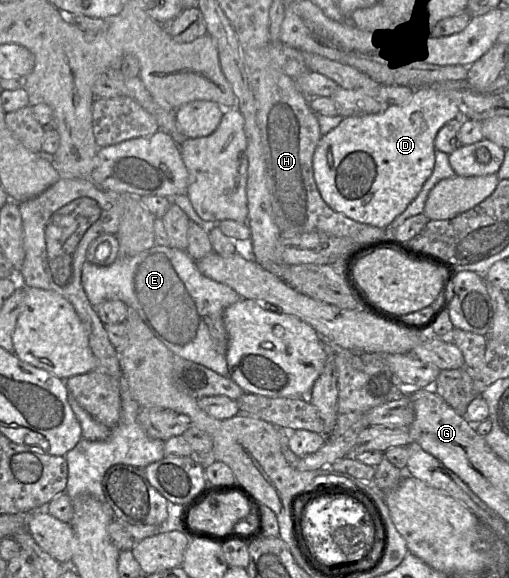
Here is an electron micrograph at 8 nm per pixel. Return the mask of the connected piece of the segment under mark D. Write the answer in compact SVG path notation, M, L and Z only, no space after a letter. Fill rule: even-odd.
M422 86L415 89L411 100L405 105L385 105L384 110L380 113L344 117L338 126L321 137L313 155L314 178L322 198L333 210L342 213L350 219L375 227L388 227L391 222L414 200L426 180L432 174L435 165L436 151L434 140L437 132L448 121L458 117L460 117L460 109L458 105L432 86Z

